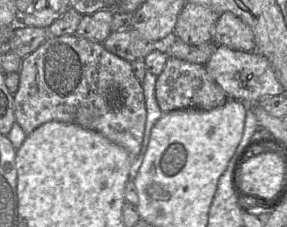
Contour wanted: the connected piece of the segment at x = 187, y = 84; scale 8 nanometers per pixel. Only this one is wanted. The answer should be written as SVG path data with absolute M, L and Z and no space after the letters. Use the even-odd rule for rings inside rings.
M175 57L168 58L165 68L157 77L156 98L163 113L186 108L212 110L224 105L230 99L210 77L205 65Z

